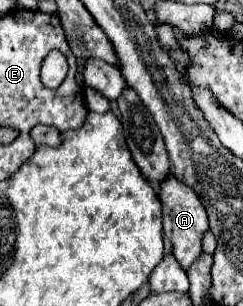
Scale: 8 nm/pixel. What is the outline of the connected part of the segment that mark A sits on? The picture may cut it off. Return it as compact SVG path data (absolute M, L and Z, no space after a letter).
M169 175L161 181L161 193L159 193L161 205L163 205L163 233L173 245L173 255L177 257L179 265L187 269L199 255L201 255L201 237L209 229L207 211L197 197L197 193L187 187L183 181L179 181L175 175Z

